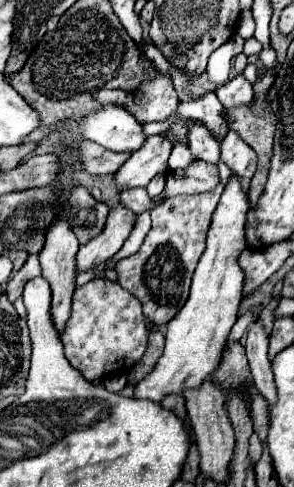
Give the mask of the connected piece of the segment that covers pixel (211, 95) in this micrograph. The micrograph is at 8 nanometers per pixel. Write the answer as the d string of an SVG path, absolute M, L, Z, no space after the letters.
M213 91L205 93L204 96L200 96L192 102L182 102L178 116L202 120L202 124L206 124L212 130L212 134L218 142L222 141L224 134L228 132L226 112Z

